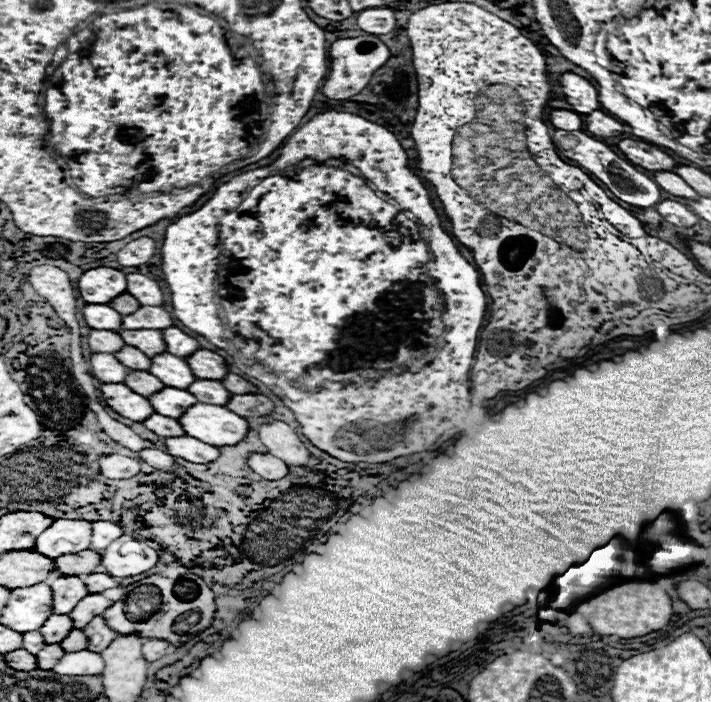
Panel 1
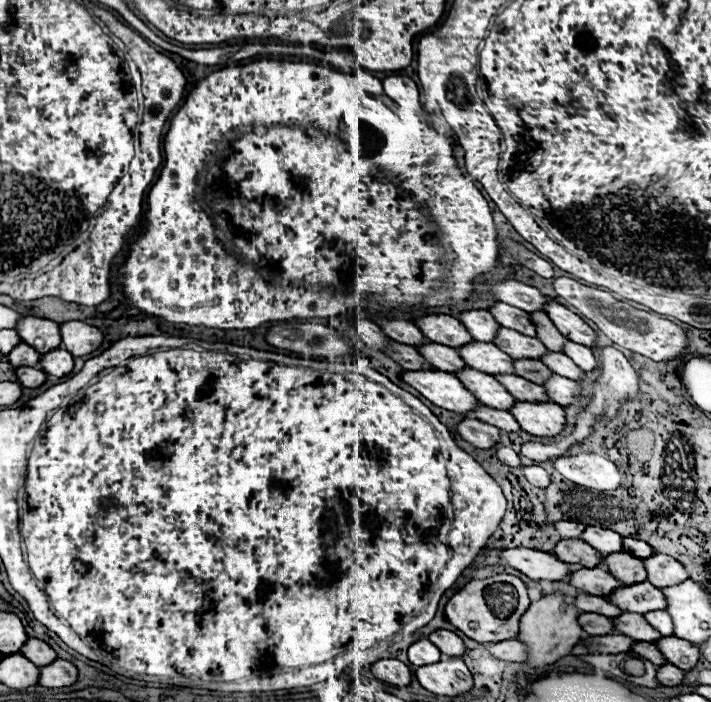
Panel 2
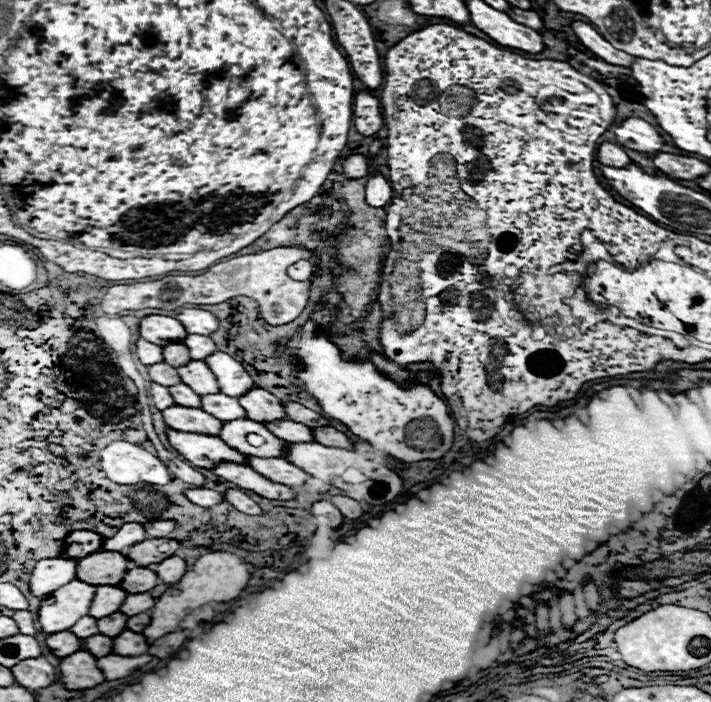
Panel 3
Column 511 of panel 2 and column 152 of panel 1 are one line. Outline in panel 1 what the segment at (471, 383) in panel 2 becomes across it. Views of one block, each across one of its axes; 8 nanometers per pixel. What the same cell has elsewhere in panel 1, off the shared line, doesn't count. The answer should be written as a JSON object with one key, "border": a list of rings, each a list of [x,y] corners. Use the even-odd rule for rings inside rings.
{"border":[[[164,386],[160,392],[148,396],[148,402],[152,404],[152,408],[158,414],[168,414],[170,418],[180,418],[180,414],[188,406],[196,404],[196,398],[190,392],[186,392],[186,390]]]}

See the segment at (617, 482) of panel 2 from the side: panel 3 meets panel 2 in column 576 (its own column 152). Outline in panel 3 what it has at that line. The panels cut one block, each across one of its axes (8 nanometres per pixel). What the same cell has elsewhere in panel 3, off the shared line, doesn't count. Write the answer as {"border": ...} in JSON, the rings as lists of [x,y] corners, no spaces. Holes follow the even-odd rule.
{"border":[[[124,440],[104,448],[100,452],[100,464],[106,476],[122,486],[132,484],[164,486],[170,482],[170,472],[160,462],[158,456]]]}

